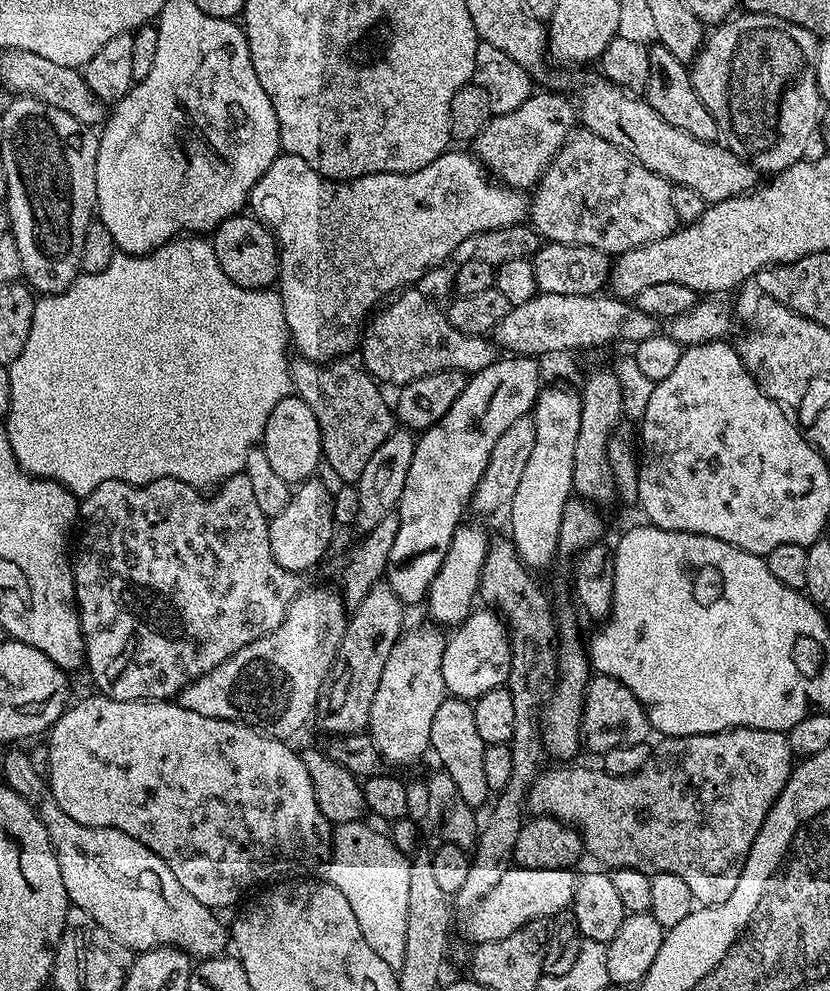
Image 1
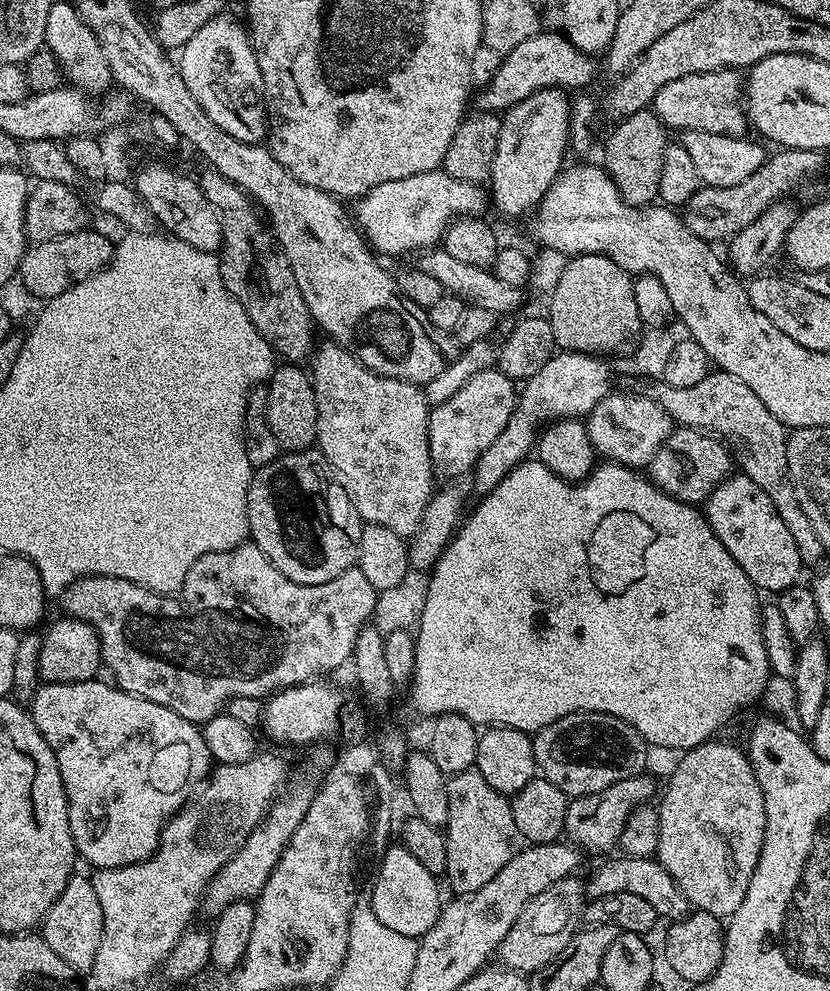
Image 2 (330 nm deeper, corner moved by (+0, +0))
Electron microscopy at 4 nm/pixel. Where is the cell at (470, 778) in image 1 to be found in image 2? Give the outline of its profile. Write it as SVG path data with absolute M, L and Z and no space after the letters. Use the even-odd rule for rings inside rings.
M474 766L448 776L448 801L450 814L443 829L446 838L444 872L453 893L468 896L486 886L486 882L490 882L490 878L514 858L518 850L514 814L509 797L494 790Z

